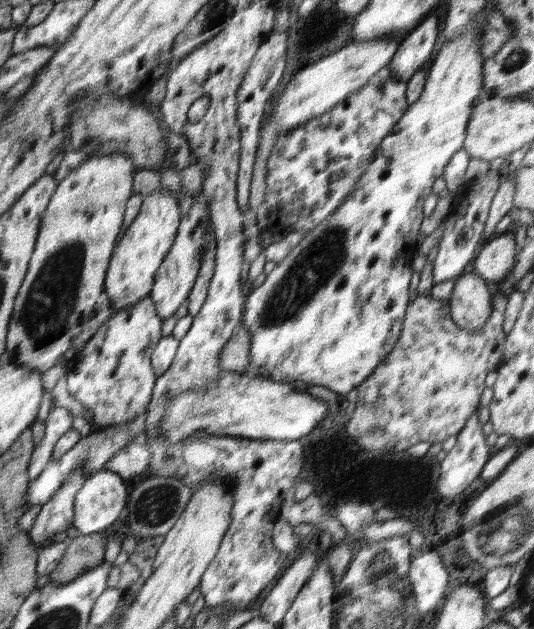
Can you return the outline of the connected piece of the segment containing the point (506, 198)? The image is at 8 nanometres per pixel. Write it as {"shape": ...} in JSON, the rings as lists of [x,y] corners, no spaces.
{"shape":[[[513,178],[501,181],[489,208],[489,216],[486,222],[486,230],[482,232],[480,244],[485,244],[496,234],[498,223],[509,214],[509,210],[514,207],[513,198],[515,193],[515,180]]]}

